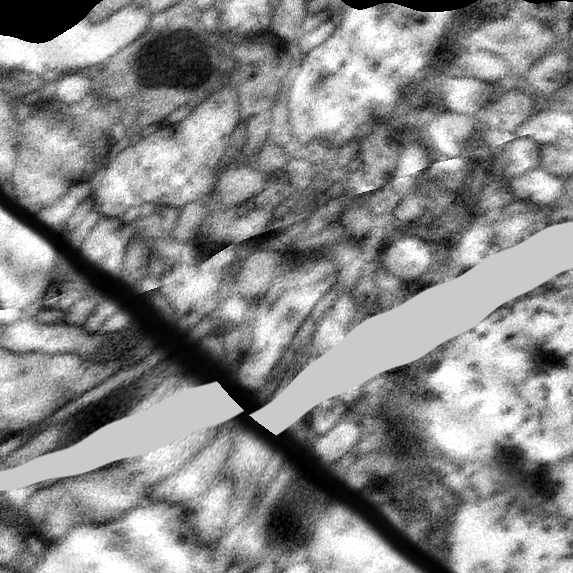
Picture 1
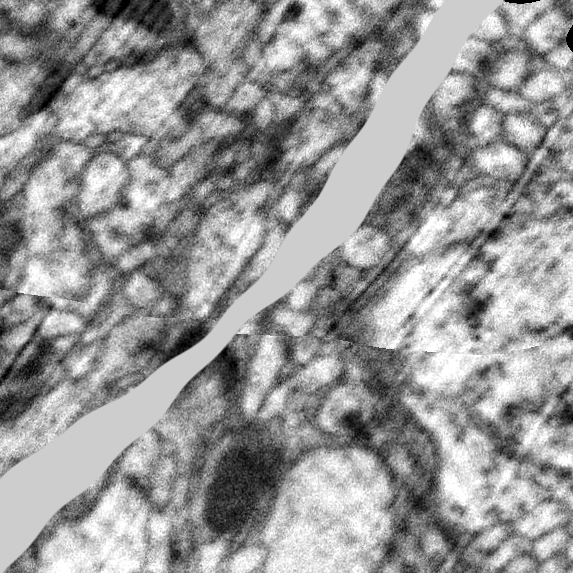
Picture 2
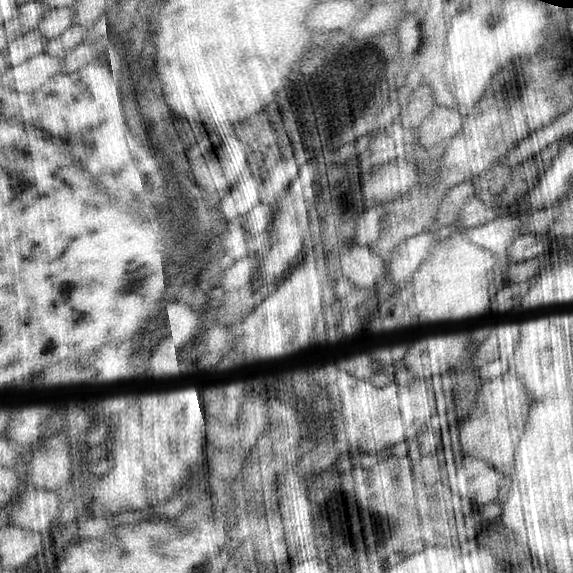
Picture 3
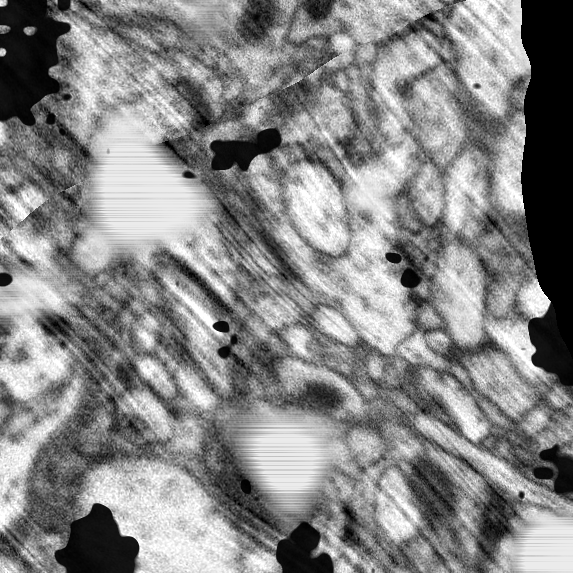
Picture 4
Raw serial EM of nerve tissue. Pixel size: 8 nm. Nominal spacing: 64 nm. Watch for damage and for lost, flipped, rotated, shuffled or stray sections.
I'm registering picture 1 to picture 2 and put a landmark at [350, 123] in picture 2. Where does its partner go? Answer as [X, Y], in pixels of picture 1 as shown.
[433, 178]

